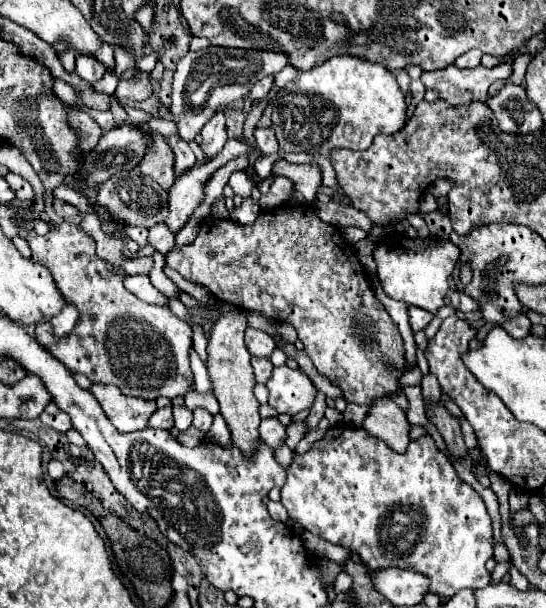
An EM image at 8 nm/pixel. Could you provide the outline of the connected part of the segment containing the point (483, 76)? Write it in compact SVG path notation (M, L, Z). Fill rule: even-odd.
M500 64L494 68L458 68L448 66L444 70L424 72L422 82L428 90L438 90L442 100L448 100L448 104L468 104L472 100L484 102L488 96L490 84L496 80L506 80L512 76L512 64Z

